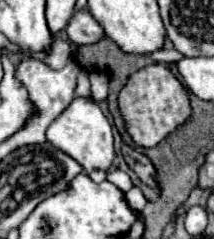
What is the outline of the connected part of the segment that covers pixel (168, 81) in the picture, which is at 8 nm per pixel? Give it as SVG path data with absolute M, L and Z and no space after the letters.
M154 63L136 71L118 95L120 115L124 119L126 131L140 147L156 147L168 133L182 125L190 117L188 89L172 75L166 65Z

